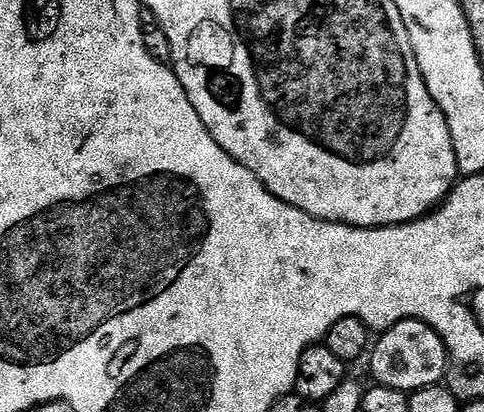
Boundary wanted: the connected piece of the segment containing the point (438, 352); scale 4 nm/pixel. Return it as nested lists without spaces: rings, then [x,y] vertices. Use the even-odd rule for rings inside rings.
[[[405,319],[376,336],[367,356],[374,384],[412,393],[424,387],[435,387],[450,370],[449,350],[439,333],[422,319]]]

